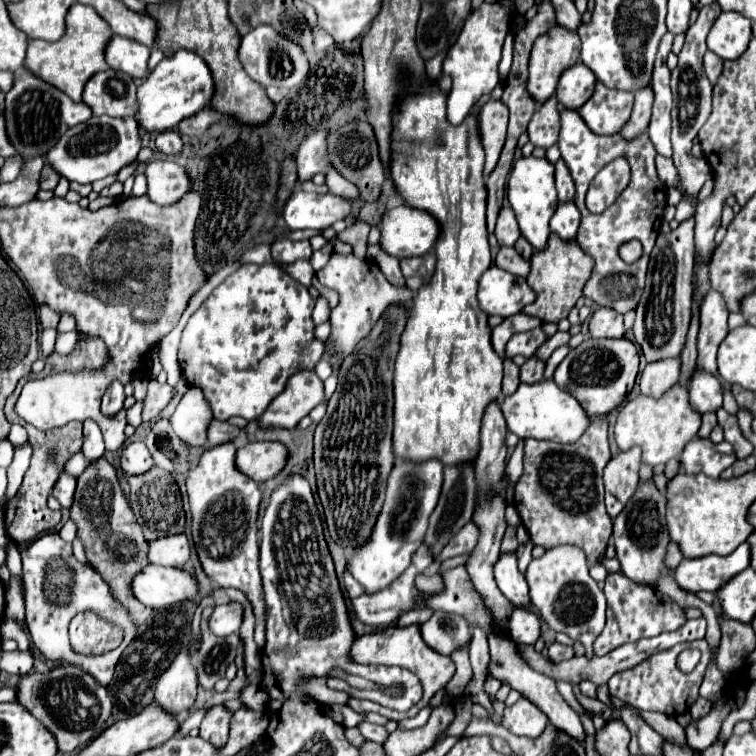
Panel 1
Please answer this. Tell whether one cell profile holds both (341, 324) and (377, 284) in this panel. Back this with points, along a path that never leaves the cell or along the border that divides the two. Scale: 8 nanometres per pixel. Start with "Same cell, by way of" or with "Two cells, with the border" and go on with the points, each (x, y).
Same cell, by way of (361, 306)

